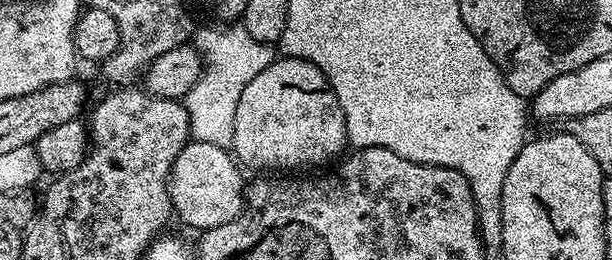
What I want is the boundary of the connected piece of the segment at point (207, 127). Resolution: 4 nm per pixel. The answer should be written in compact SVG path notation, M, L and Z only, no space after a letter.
M241 23L217 25L217 28L203 27L200 30L198 28L193 35L193 44L203 55L204 69L197 83L183 99L190 117L191 137L197 141L230 148L241 91L245 89L247 82L276 60L276 48L257 42Z

